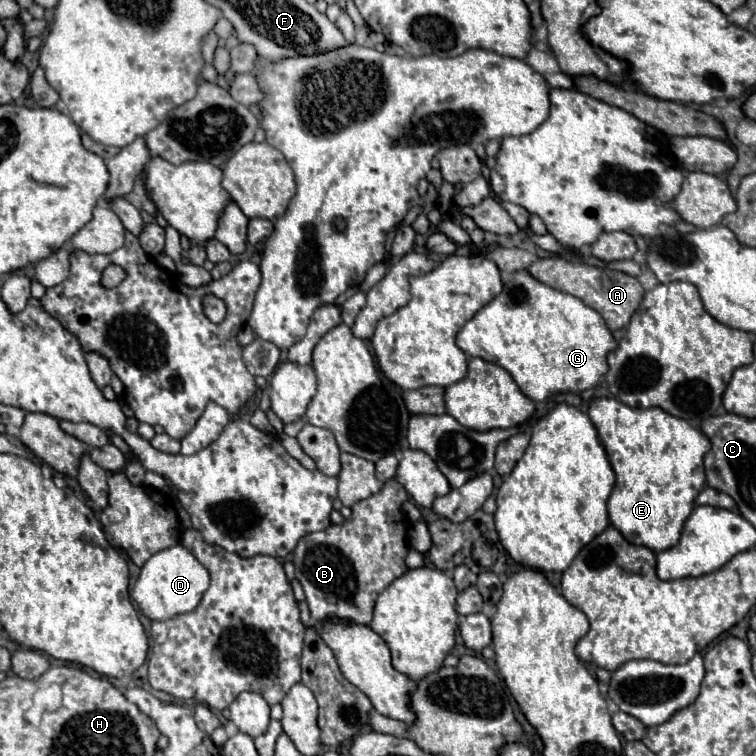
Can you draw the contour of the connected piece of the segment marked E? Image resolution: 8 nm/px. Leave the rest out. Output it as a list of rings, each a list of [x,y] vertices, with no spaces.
[[[598,398],[590,404],[588,416],[598,430],[600,442],[606,450],[606,456],[616,474],[614,490],[608,498],[608,516],[620,534],[636,546],[646,546],[654,552],[672,548],[680,538],[684,520],[692,514],[694,500],[706,486],[704,476],[704,456],[710,450],[710,440],[702,430],[692,428],[686,420],[680,420],[660,408],[638,410],[630,408],[614,398]]]

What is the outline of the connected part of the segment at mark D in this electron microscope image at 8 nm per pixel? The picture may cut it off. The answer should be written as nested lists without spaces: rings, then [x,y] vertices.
[[[176,544],[172,548],[156,552],[142,566],[137,582],[130,591],[130,597],[146,618],[150,618],[152,622],[164,622],[178,614],[192,612],[200,604],[208,582],[208,570],[182,544]]]

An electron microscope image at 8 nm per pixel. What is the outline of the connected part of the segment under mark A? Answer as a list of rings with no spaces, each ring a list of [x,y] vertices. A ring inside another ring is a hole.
[[[548,256],[548,258],[536,260],[528,270],[536,280],[540,280],[556,290],[568,292],[568,294],[580,298],[586,306],[594,308],[606,320],[606,326],[610,330],[626,328],[644,296],[644,288],[640,286],[640,282],[634,276],[628,276],[624,272],[610,270],[610,268],[598,268],[598,266],[590,266],[590,264],[572,262],[562,256]]]

